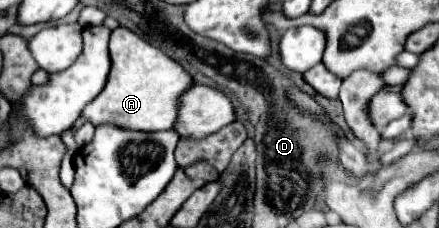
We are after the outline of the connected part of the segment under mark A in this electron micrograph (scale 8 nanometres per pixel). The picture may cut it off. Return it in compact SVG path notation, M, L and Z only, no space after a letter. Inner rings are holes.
M125 27L111 33L109 51L113 59L109 83L105 85L105 91L85 107L83 115L93 125L117 123L121 127L133 127L135 131L171 129L179 115L179 99L189 87L193 87L193 77L183 69L183 65Z

